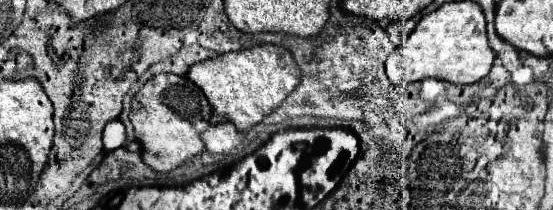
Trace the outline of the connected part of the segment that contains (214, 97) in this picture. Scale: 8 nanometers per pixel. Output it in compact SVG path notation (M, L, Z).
M266 44L240 52L220 54L212 60L194 64L188 72L188 78L204 90L214 110L212 124L232 122L240 132L248 132L300 84L302 72L286 48Z

